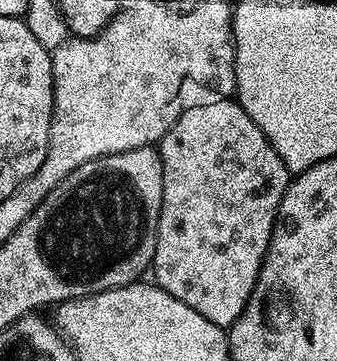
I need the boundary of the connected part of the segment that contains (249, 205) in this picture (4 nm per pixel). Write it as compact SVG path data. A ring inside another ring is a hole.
M232 98L184 111L179 121L167 129L159 150L163 161L163 205L152 278L171 297L183 301L183 305L191 305L207 321L228 329L243 313L255 289L273 229L279 222L279 205L291 182L291 173L259 125Z

